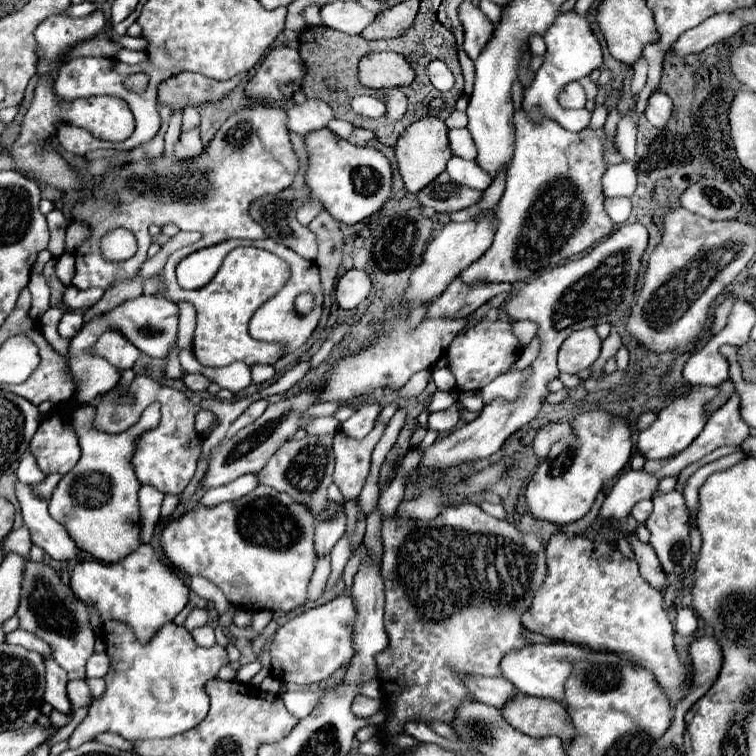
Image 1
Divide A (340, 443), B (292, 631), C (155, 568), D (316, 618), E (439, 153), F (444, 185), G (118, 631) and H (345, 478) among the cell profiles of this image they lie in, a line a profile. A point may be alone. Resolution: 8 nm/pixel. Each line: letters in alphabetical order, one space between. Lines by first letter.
A H
B D
C
E
F
G

